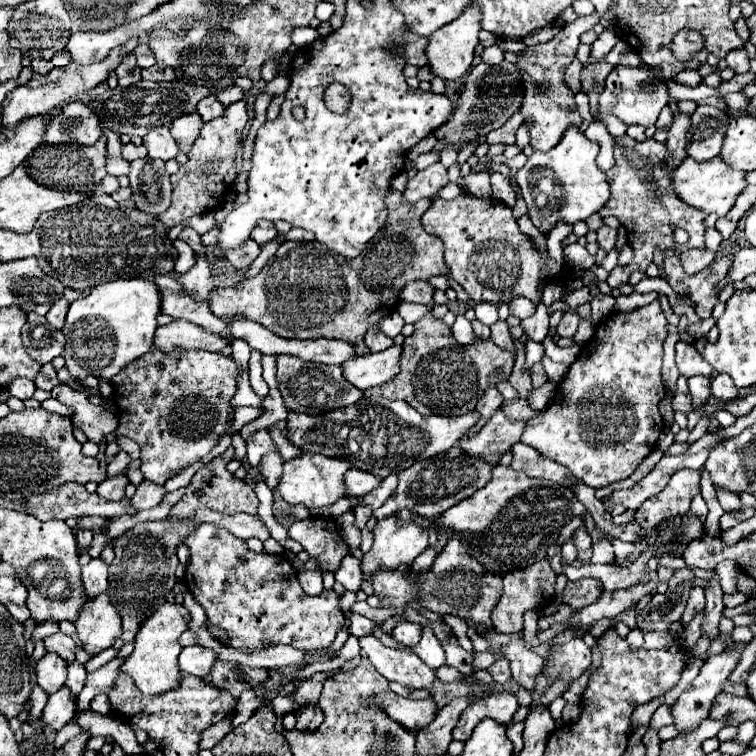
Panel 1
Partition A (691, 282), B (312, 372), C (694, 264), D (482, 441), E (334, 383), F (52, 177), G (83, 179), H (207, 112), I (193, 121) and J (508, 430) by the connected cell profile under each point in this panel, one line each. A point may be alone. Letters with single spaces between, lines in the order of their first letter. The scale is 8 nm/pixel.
A
B E
C
D J
F G
H
I

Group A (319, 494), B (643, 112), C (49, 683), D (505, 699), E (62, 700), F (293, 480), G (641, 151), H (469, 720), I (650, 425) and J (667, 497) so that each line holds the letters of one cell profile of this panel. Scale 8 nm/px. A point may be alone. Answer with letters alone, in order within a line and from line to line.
A F
B
C
D H
E
G
I
J

